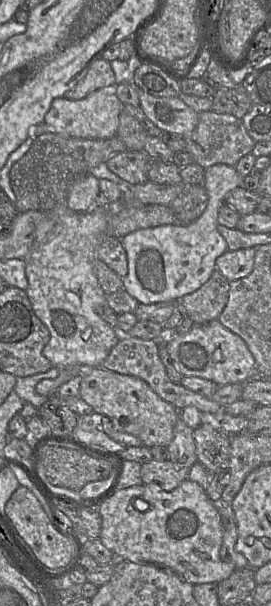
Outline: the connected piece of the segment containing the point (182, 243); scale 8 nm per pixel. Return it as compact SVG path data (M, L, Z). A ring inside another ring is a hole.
M215 164L205 168L203 187L208 195L204 213L188 224L162 225L140 229L125 235L121 241L126 251L128 273L123 288L140 304L180 301L211 277L216 259L228 250L227 242L218 231L218 213L226 203L227 194L241 186L241 177L235 166Z

